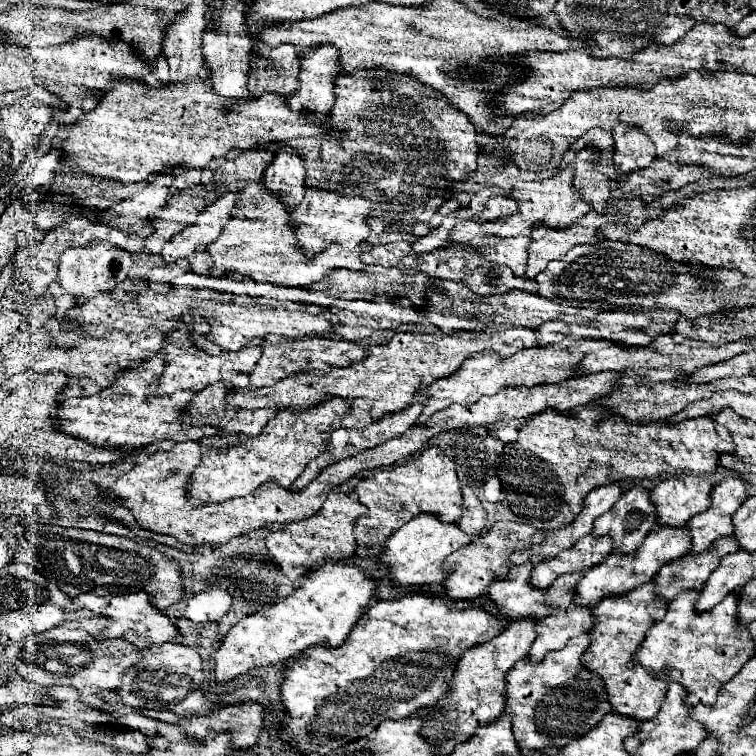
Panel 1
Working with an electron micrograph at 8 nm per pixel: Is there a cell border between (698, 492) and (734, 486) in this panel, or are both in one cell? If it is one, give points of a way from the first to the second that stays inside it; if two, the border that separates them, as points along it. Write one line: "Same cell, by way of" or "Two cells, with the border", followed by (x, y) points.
Two cells, with the border (686, 526), (695, 515), (704, 513), (709, 509), (711, 506), (710, 494), (714, 488)

